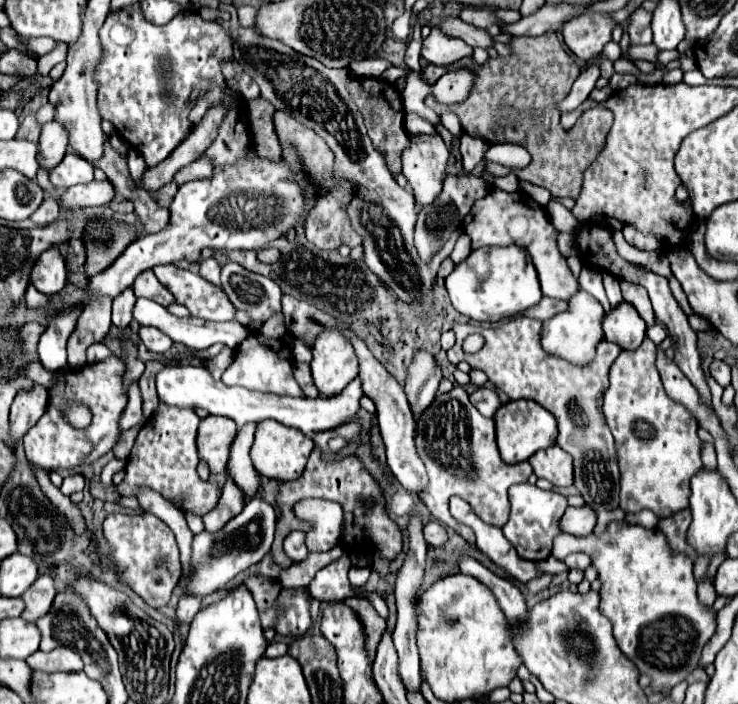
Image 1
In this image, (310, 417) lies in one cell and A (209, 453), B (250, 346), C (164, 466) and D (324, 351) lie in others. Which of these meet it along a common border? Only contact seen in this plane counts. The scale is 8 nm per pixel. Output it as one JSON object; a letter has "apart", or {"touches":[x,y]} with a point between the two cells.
{"A":{"touches":[226,417]},"B":{"touches":[260,391]},"C":{"touches":[176,405]},"D":{"touches":[341,391]}}

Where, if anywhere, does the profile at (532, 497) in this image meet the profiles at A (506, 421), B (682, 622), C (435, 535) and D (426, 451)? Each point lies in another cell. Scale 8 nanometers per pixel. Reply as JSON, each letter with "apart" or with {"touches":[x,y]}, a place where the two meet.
{"A":"apart","B":{"touches":[553,542]},"C":"apart","D":{"touches":[509,501]}}

